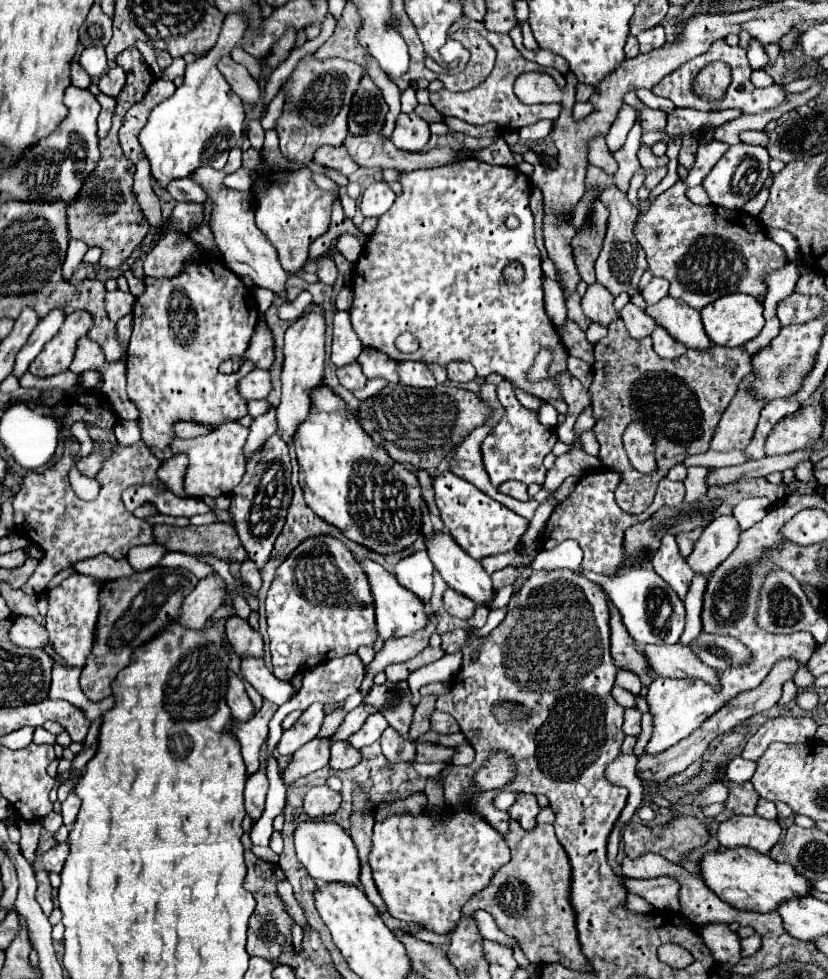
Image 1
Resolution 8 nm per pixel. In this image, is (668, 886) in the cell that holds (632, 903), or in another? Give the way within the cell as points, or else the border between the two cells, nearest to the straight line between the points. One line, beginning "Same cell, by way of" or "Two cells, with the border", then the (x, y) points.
Two cells, with the border (628, 893), (634, 893), (641, 896), (642, 898), (645, 898), (649, 902), (651, 909)

